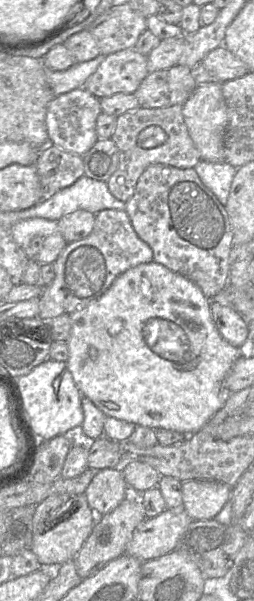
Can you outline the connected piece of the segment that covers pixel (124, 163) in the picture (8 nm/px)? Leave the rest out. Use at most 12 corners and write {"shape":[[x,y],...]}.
{"shape":[[182,106],[117,117],[119,164],[107,185],[133,196],[152,164],[201,161]]}

